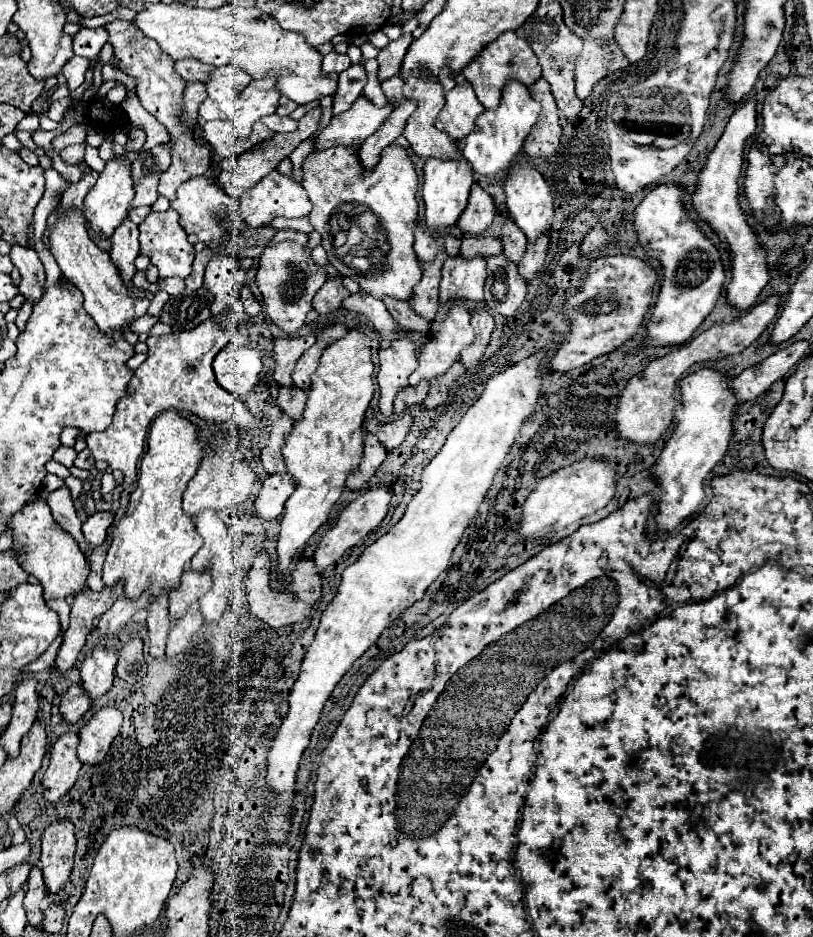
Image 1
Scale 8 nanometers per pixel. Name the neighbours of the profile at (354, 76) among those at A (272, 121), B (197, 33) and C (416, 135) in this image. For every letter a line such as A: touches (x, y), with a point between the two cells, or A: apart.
A: apart
B: touches (336, 85)
C: apart

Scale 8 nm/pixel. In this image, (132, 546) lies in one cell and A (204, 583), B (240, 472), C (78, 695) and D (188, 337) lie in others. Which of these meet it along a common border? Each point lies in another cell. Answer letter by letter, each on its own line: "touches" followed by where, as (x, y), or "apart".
A: touches (179, 581)
B: touches (185, 490)
C: apart
D: touches (149, 432)

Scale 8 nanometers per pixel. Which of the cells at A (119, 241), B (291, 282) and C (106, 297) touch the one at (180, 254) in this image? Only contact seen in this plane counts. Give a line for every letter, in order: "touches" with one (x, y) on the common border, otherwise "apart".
A: touches (138, 239)
B: apart
C: apart

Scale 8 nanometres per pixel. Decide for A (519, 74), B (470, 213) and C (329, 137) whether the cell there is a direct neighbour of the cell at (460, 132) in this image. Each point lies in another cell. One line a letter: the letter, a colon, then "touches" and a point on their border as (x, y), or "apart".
A: touches (475, 94)
B: apart
C: apart

